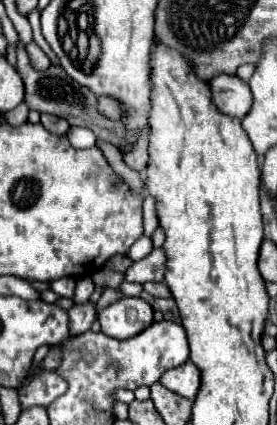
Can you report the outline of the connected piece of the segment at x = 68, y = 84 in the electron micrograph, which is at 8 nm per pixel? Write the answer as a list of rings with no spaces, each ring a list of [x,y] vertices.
[[[24,46],[18,48],[18,64],[16,64],[22,80],[24,80],[24,88],[26,88],[26,96],[24,96],[24,102],[30,110],[38,110],[38,112],[48,112],[48,114],[54,114],[54,116],[60,116],[60,118],[66,118],[70,126],[84,126],[84,128],[90,128],[98,138],[114,144],[114,146],[120,146],[122,144],[122,126],[116,122],[116,120],[110,120],[110,118],[104,118],[102,114],[98,114],[96,110],[96,94],[92,94],[88,88],[84,86],[78,86],[78,82],[74,82],[60,66],[50,66],[46,72],[36,72],[32,70],[30,62],[28,62],[28,56],[26,56],[26,50]]]

